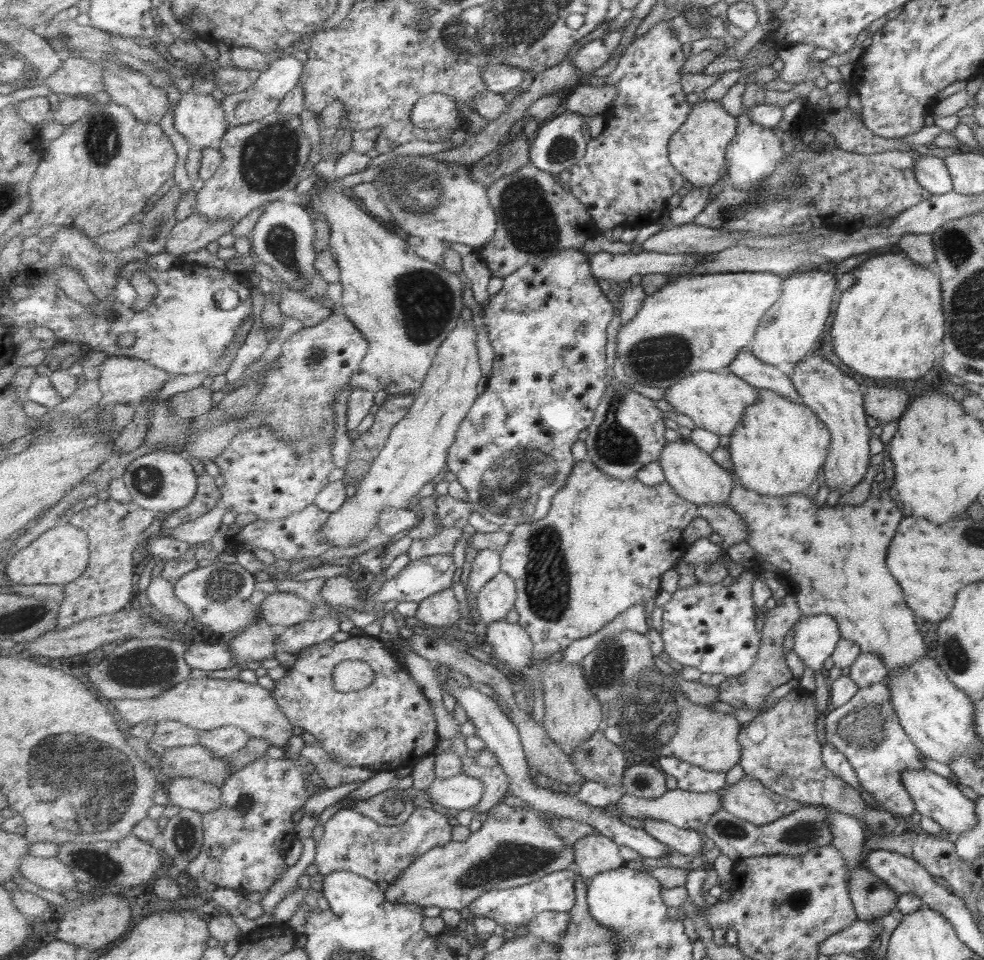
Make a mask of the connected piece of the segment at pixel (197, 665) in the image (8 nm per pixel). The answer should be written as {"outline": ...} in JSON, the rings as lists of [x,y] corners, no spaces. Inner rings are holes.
{"outline":[[[227,641],[213,645],[193,644],[185,654],[185,661],[191,665],[191,669],[202,671],[224,671],[237,664]]]}

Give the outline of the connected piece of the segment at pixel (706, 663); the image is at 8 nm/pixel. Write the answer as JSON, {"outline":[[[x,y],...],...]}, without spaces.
{"outline":[[[745,569],[737,582],[727,586],[697,581],[693,586],[677,589],[663,608],[660,634],[664,653],[683,667],[701,670],[701,674],[722,674],[727,678],[747,672],[756,663],[762,642],[761,634],[755,631],[753,611],[752,579],[756,574]]]}

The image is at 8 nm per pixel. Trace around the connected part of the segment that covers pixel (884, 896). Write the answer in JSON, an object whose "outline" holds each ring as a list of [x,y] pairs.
{"outline":[[[864,866],[853,867],[848,872],[846,889],[859,920],[880,918],[897,904],[897,894]]]}

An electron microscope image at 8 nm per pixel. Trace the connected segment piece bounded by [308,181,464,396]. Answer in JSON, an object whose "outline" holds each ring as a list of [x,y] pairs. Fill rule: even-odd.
{"outline":[[[322,181],[316,187],[318,186],[322,192],[310,194],[308,207],[323,215],[329,222],[330,246],[339,263],[340,283],[344,288],[342,310],[349,320],[356,324],[370,344],[368,354],[357,367],[349,385],[371,392],[384,390],[388,396],[416,393],[424,386],[440,346],[462,322],[463,282],[457,273],[449,271],[443,265],[417,256],[414,247],[409,247],[403,238],[392,231],[391,226],[361,209],[360,201],[357,201],[348,190],[333,189]]]}

